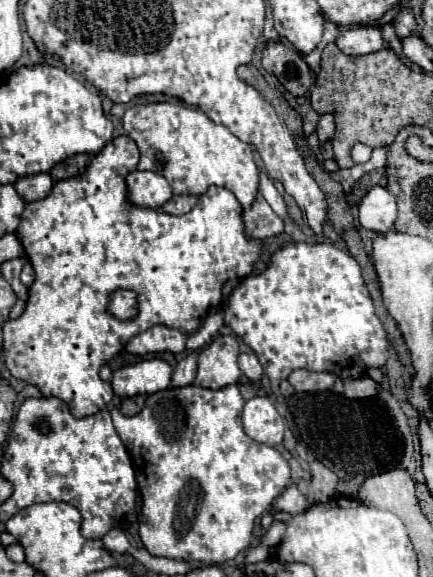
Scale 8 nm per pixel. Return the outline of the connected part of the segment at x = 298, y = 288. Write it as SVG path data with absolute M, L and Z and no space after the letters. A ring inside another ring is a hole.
M290 243L272 255L272 263L262 275L246 277L224 303L226 325L258 355L264 373L270 379L274 397L284 403L280 383L296 369L332 371L338 377L360 377L368 367L382 367L388 359L388 339L380 319L374 313L370 293L364 285L360 265L352 255L330 243L308 245Z

